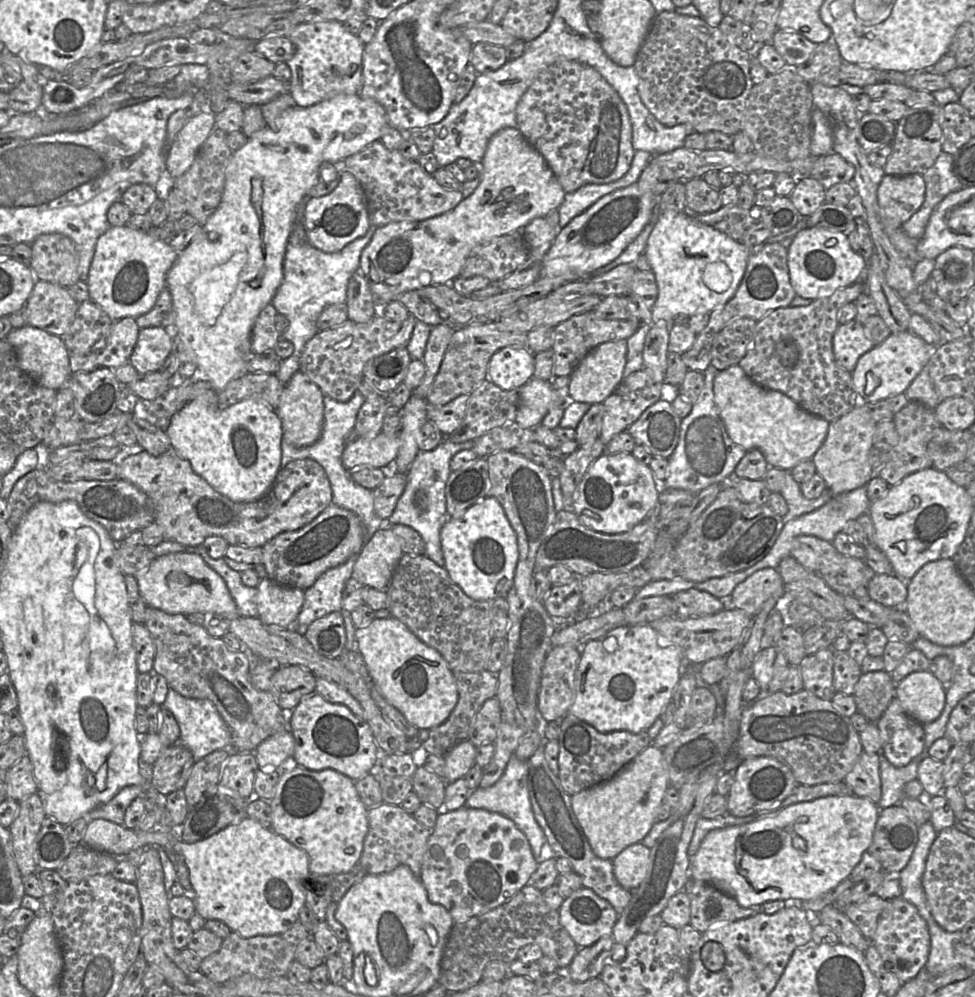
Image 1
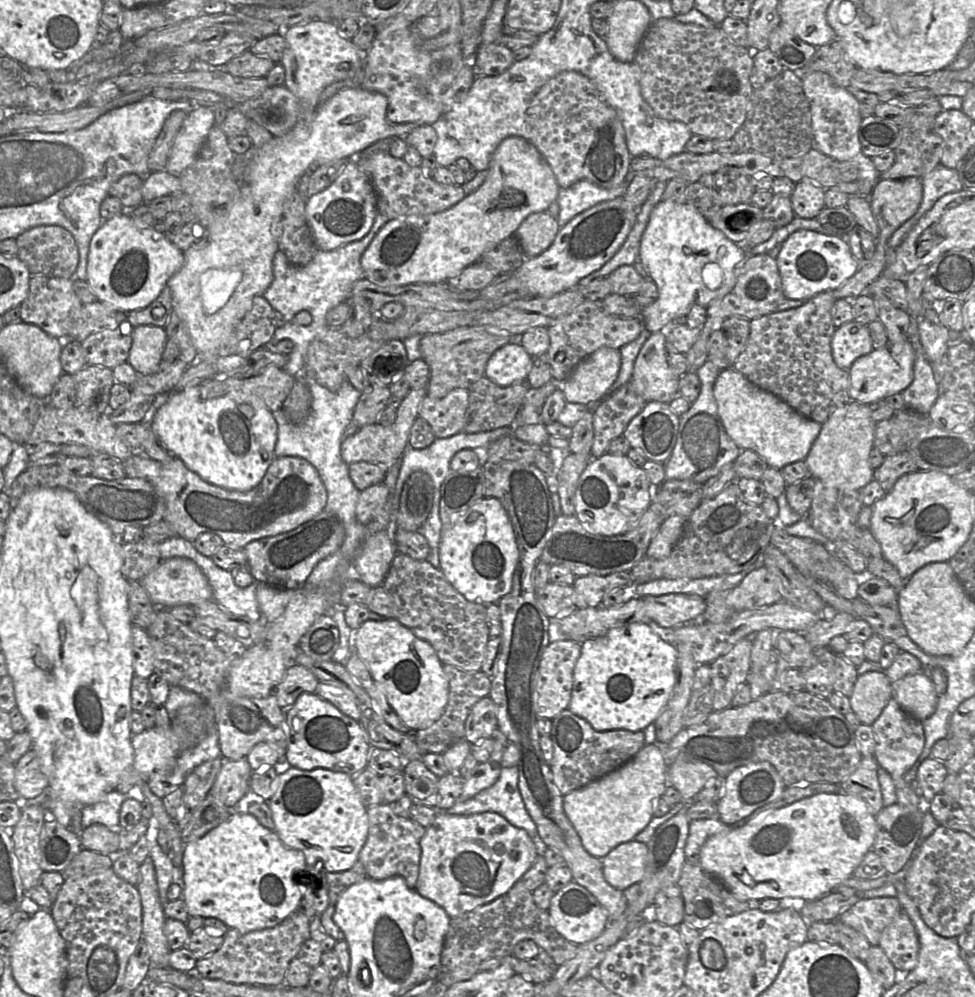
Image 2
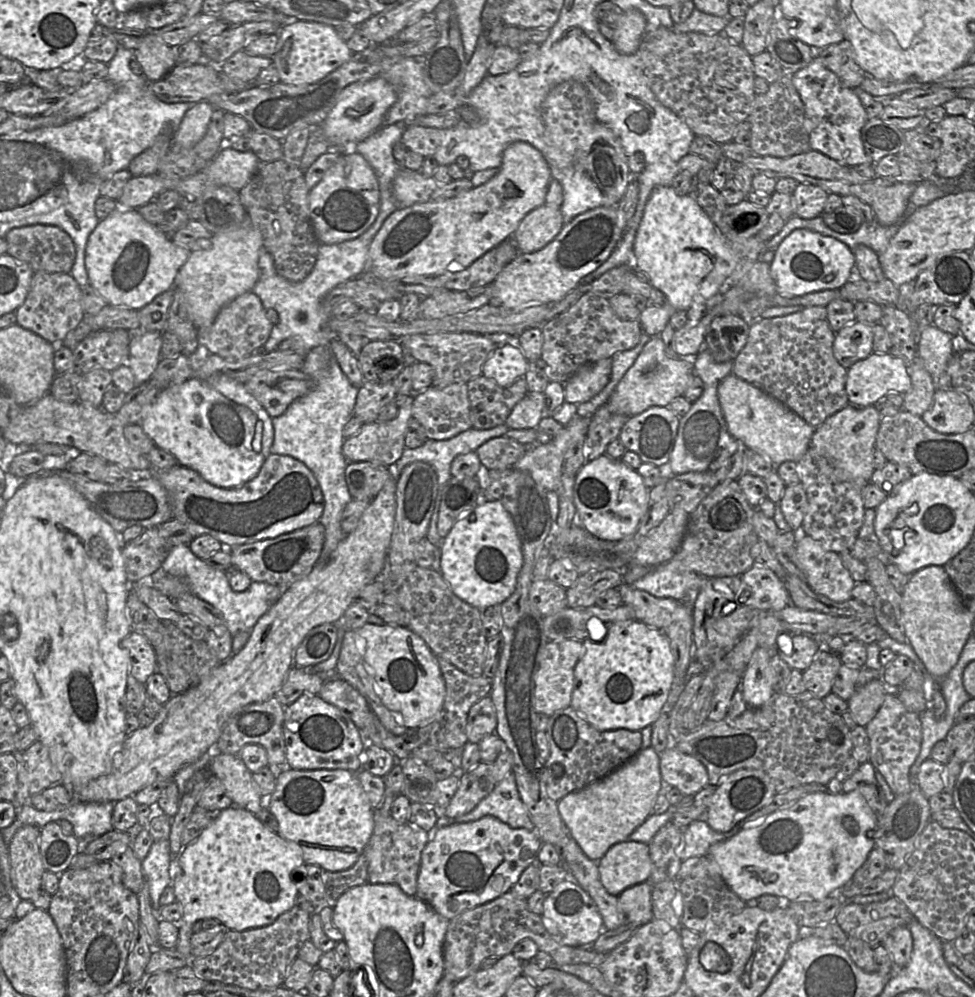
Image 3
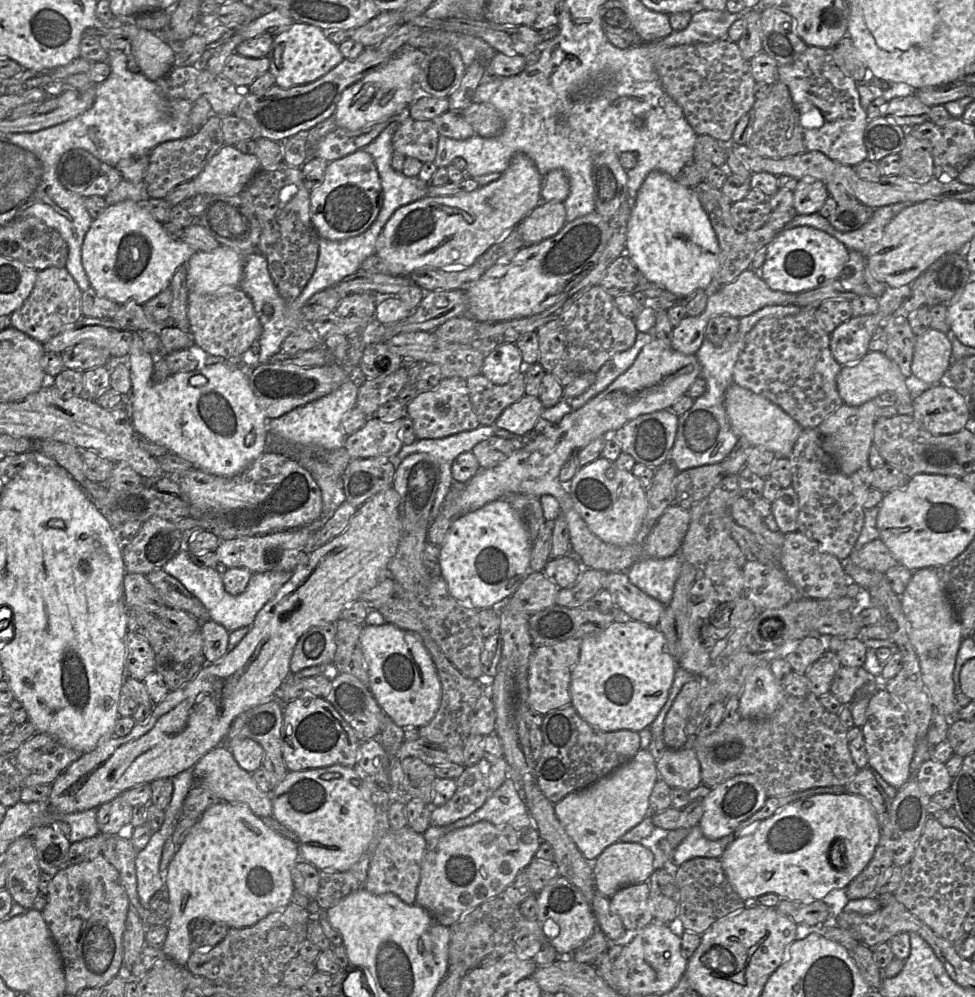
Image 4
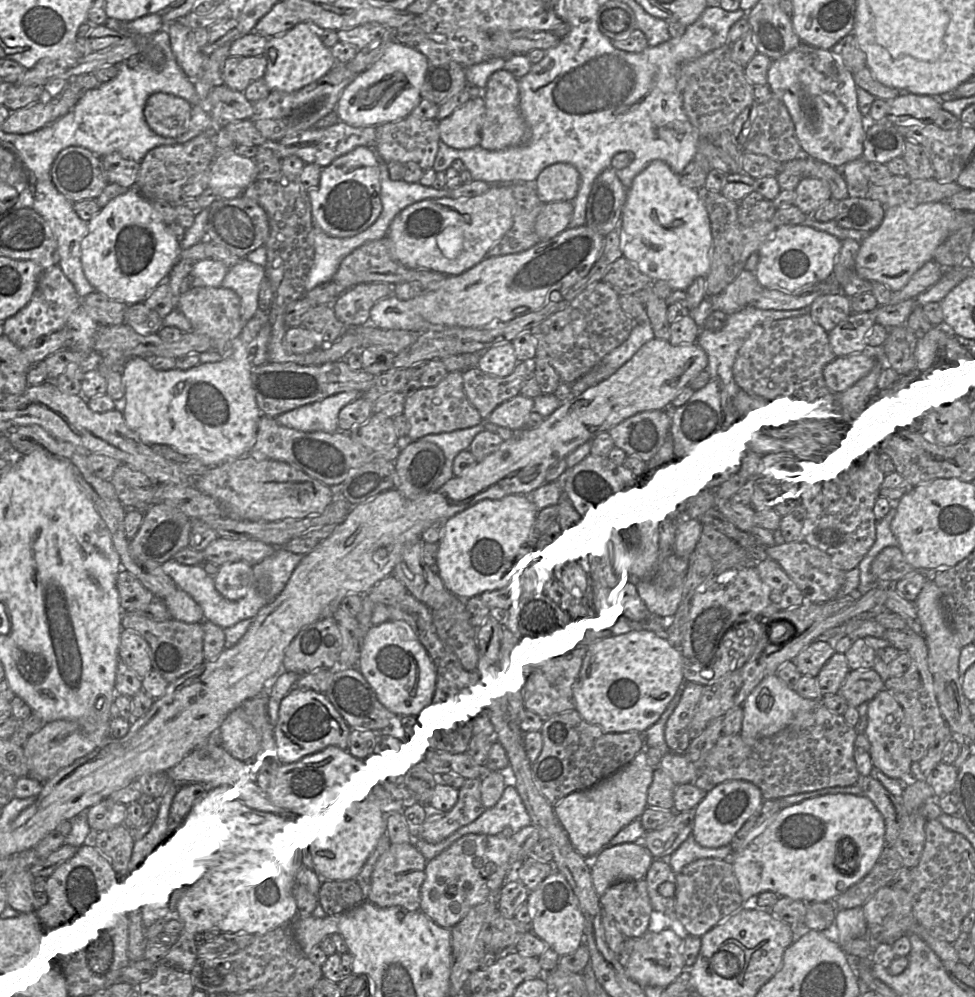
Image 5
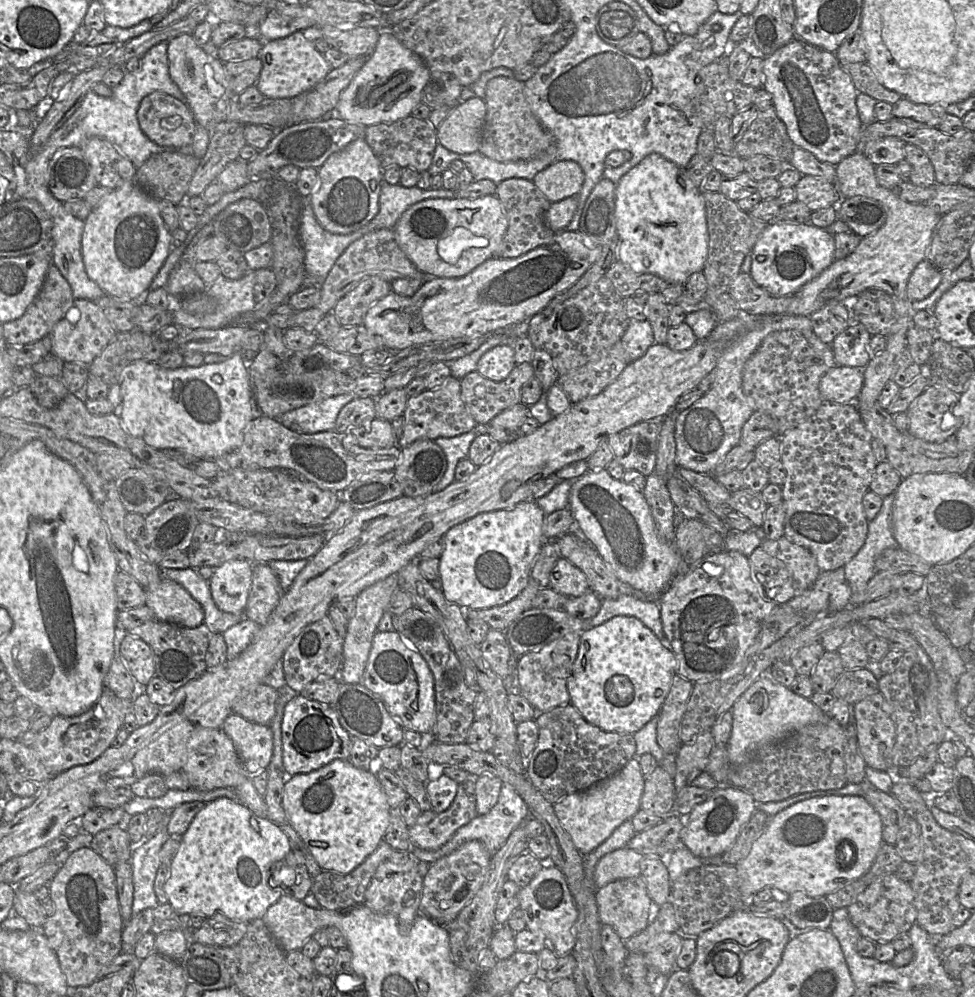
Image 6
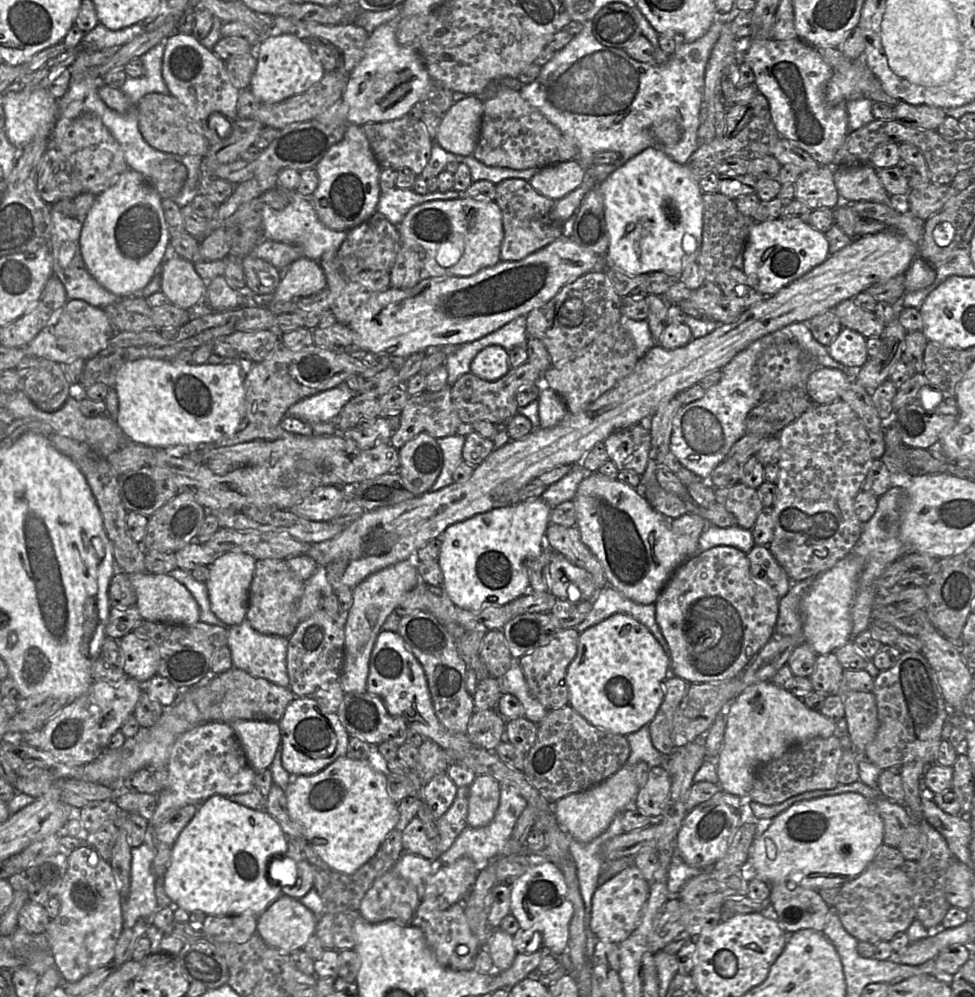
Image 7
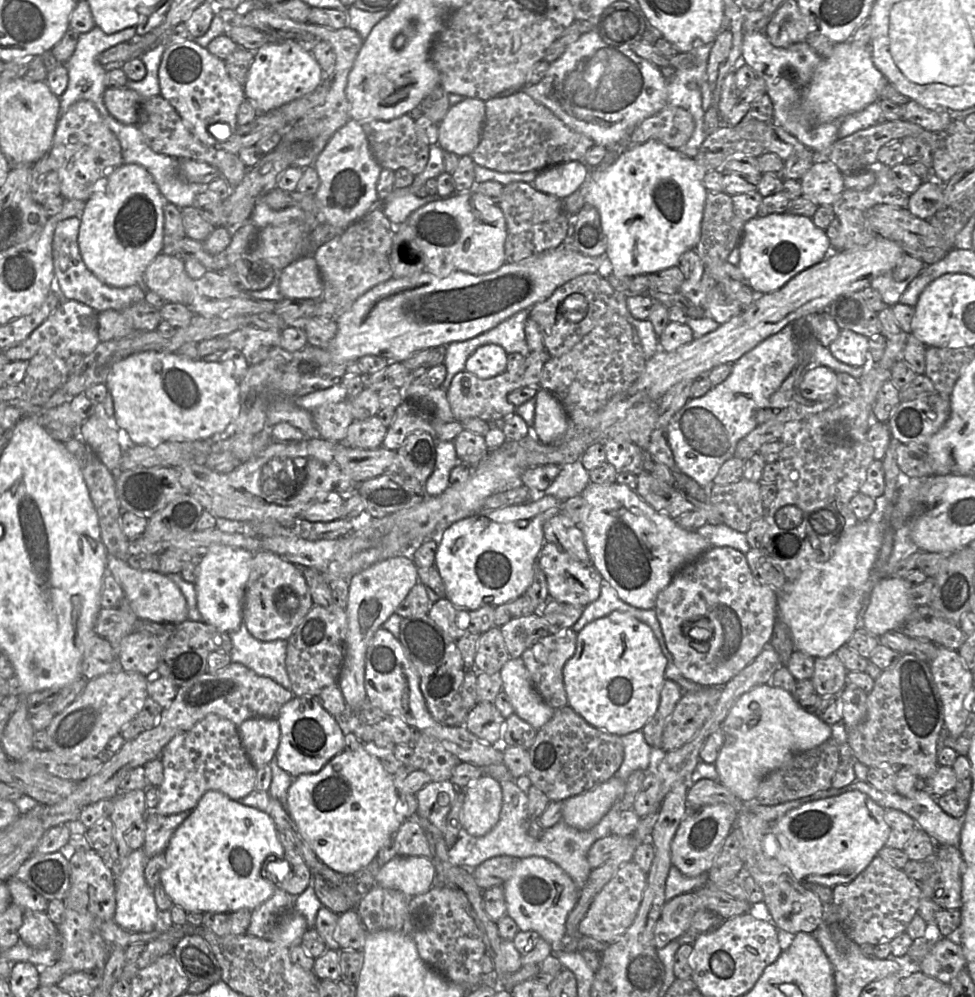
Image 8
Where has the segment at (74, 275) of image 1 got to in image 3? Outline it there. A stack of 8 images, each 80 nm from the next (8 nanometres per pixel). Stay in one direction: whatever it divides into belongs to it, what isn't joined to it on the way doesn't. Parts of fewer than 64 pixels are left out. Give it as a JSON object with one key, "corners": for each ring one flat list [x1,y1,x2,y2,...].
{"corners":[[34,224,10,230,4,237,7,244,7,254,19,262,27,263,34,272,70,273,76,258,76,247,67,232,54,225]]}

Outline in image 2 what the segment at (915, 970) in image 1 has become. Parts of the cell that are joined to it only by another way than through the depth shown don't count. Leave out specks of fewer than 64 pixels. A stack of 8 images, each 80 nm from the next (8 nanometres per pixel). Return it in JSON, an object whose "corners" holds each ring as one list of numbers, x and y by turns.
{"corners":[[904,910,883,930,878,946,900,975,915,968,918,963,919,940,915,927]]}

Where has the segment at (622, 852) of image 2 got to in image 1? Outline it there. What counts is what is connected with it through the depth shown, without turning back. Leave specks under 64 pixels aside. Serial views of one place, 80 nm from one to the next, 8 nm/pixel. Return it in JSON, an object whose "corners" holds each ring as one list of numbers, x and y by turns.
{"corners":[[642,843,631,844,613,860,614,875,619,884,632,891,644,880,650,859,650,849]]}

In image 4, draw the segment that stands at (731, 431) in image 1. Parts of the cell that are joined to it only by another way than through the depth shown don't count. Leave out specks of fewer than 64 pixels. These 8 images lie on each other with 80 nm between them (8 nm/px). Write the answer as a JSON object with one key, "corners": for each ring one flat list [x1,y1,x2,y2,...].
{"corners":[[733,382,726,390,724,405,733,432,738,437,745,437,754,446,763,446,780,457,788,458,793,450,793,446,802,432,803,428,778,405,767,398,758,395,751,390,739,386]]}

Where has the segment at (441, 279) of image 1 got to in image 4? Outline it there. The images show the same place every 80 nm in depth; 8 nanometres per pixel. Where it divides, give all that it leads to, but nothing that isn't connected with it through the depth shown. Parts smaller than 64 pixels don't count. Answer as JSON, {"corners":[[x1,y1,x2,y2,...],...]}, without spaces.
{"corners":[[518,153,500,178,488,185,456,196,425,196,398,208,378,236,375,254,383,262,387,273,394,276,408,276,420,268,443,270,450,265,463,265,468,268,543,201,542,183,543,176,535,163,526,154]]}

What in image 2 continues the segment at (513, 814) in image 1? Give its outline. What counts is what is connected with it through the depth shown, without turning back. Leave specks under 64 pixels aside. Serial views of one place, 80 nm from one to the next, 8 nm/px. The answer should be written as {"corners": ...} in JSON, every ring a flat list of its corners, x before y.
{"corners":[[517,766,502,768,498,780,491,787,480,791,469,800,456,802,449,809,440,808,438,811,462,816,495,812,512,825,524,829,537,847,537,842,541,838,535,822,526,809,518,780]]}

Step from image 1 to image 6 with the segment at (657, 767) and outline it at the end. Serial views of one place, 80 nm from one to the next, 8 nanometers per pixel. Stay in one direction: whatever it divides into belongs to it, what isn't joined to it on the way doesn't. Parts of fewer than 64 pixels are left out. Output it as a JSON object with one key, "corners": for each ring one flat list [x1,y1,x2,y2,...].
{"corners":[[634,757,616,774,586,790,569,794,554,803,555,814,571,837,577,850,587,855,595,850,624,821,641,809,640,802,645,780,641,772,639,757]]}

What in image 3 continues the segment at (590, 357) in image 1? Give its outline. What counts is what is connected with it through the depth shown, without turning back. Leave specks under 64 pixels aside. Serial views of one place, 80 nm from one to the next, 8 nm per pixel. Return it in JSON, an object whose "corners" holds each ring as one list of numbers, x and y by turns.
{"corners":[[611,358,581,367,564,383,565,402,580,404,591,400,608,384,611,371]]}

